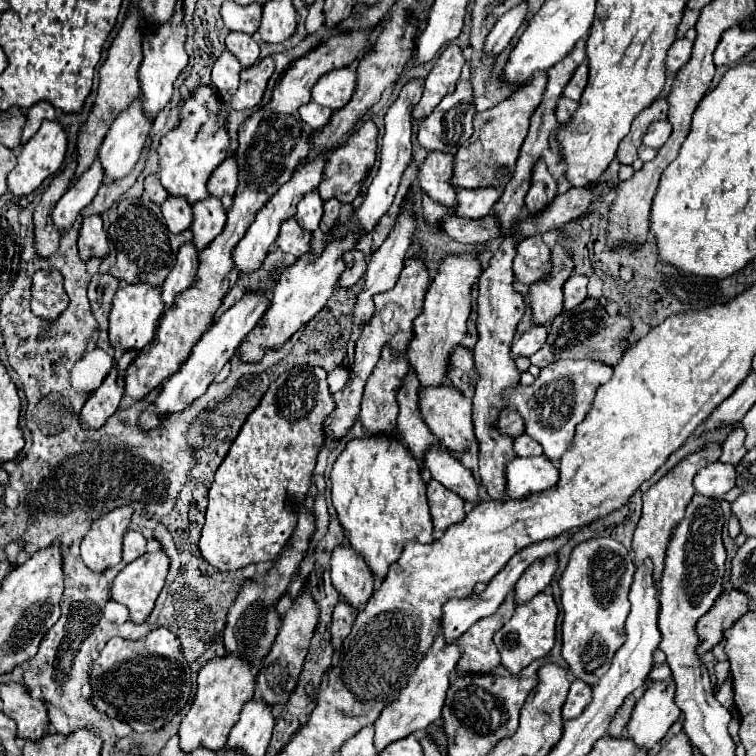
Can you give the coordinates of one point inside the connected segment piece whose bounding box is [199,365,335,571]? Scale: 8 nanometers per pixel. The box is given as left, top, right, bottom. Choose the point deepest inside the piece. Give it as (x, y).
(250, 516)

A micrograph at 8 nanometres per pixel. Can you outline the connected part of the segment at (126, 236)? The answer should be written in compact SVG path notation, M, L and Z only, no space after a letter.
M157 175L145 177L145 191L149 193L149 197L155 203L147 195L143 195L139 199L127 197L127 199L119 201L119 205L117 205L117 219L109 227L109 239L111 239L113 247L117 249L117 263L111 269L111 275L115 275L117 279L123 279L127 283L147 281L151 285L161 287L167 273L173 269L179 247L183 243L191 241L191 229L185 229L183 233L173 235L165 227L165 221L161 219L161 205L157 205L157 203L163 203L169 197L169 193L165 191L165 187L161 187L161 181Z

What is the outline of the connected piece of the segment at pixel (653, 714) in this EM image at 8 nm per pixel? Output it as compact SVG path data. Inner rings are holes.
M653 681L645 695L637 701L633 715L627 723L629 739L651 751L655 743L659 743L669 727L679 719L681 709L675 705L675 683L673 681Z

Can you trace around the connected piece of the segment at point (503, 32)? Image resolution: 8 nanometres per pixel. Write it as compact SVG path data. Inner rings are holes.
M523 1L517 7L513 7L511 11L507 11L505 15L501 15L497 25L493 27L493 31L489 31L489 35L485 39L485 55L499 55L509 45L511 37L521 27L525 13L527 13L527 3Z

